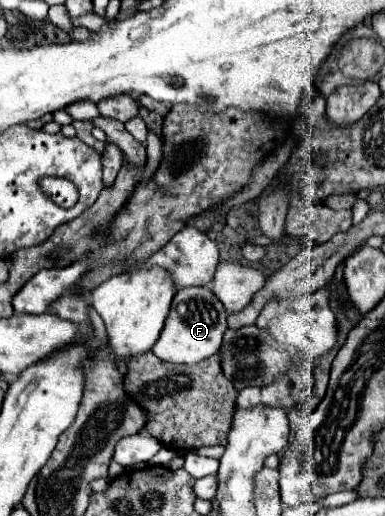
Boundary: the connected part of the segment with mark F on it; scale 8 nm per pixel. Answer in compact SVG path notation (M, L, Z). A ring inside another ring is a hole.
M184 287L176 293L174 301L172 301L172 309L170 315L164 323L164 329L158 337L158 341L152 347L152 353L168 363L174 365L194 365L200 363L208 357L212 357L222 343L222 335L228 329L226 325L226 309L224 305L218 301L218 297L214 297L214 293L208 287ZM178 305L186 305L186 315L178 313Z

